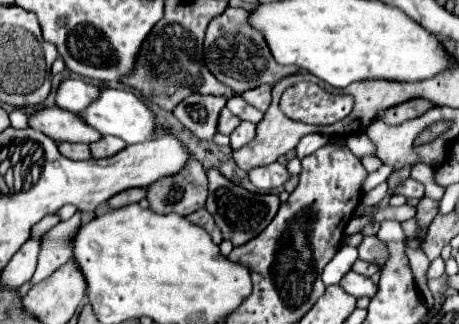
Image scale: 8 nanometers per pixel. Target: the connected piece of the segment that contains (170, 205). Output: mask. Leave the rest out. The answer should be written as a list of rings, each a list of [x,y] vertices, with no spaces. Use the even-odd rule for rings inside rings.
[[[190,156],[184,170],[174,176],[164,176],[146,188],[146,200],[150,208],[158,214],[176,212],[188,216],[204,208],[208,196],[206,170],[202,164]]]

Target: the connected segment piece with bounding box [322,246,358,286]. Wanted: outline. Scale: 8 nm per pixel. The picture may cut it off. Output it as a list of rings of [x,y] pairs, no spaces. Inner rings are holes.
[[[342,246],[336,256],[326,264],[324,268],[324,274],[322,274],[322,280],[326,286],[330,284],[338,284],[344,274],[348,274],[348,270],[352,270],[352,264],[356,262],[358,258],[358,250],[356,248],[350,248],[350,246]]]

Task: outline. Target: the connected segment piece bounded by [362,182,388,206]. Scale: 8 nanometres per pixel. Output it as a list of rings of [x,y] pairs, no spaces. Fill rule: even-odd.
[[[386,182],[378,184],[374,190],[370,190],[370,192],[362,198],[362,204],[366,204],[366,206],[374,206],[374,204],[378,204],[378,202],[386,196],[386,190],[388,190],[388,184],[386,184]]]

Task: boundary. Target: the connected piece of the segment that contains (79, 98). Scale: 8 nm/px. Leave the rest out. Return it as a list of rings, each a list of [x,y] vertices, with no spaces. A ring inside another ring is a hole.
[[[70,78],[70,80],[64,80],[56,90],[56,106],[76,114],[84,110],[84,106],[88,106],[88,102],[96,98],[96,94],[100,94],[100,88],[92,86],[90,82]]]

